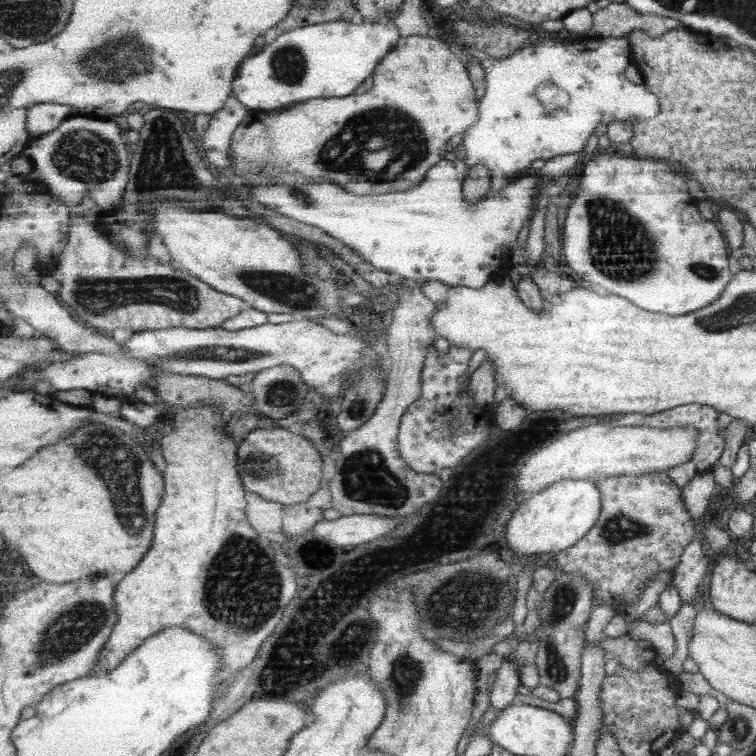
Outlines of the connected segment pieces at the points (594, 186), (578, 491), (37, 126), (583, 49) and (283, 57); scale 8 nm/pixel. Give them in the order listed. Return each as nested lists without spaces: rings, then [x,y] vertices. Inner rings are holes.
[[[616,150],[608,152],[598,152],[591,160],[583,164],[584,174],[580,180],[580,188],[576,191],[576,196],[572,198],[571,205],[568,208],[566,222],[562,228],[564,239],[564,262],[568,262],[568,266],[572,270],[576,270],[576,274],[592,284],[600,284],[602,288],[606,288],[610,294],[628,298],[630,302],[634,302],[636,306],[670,316],[680,316],[688,314],[705,306],[712,304],[726,288],[726,285],[732,280],[734,274],[729,270],[727,243],[723,237],[723,232],[714,220],[707,220],[700,215],[697,207],[697,199],[688,194],[688,188],[684,184],[682,174],[678,174],[674,170],[674,166],[666,164],[666,162],[652,162],[652,160],[634,160],[634,158],[618,158],[616,154],[620,154]]]
[[[566,478],[519,502],[505,528],[508,546],[518,556],[560,552],[576,544],[596,524],[601,511],[601,494],[596,481]]]
[[[58,103],[38,104],[28,111],[28,130],[30,131],[31,142],[46,136],[60,126],[67,119],[73,116],[74,108]]]
[[[544,37],[536,46],[523,46],[506,58],[486,58],[485,95],[480,103],[480,121],[464,135],[460,157],[469,164],[469,170],[476,165],[484,165],[488,172],[500,171],[508,179],[514,179],[534,160],[548,160],[553,156],[580,153],[587,145],[592,133],[600,124],[607,126],[614,122],[629,123],[649,120],[658,115],[658,98],[650,94],[646,87],[634,84],[626,78],[625,70],[632,64],[631,48],[627,37],[580,37],[576,40],[557,41]],[[552,82],[568,94],[568,104],[558,110],[547,110],[536,97],[540,84]]]
[[[398,13],[380,16],[380,20],[360,18],[352,22],[314,24],[281,34],[258,56],[244,61],[236,77],[235,94],[252,112],[284,111],[316,98],[353,95],[370,76],[374,76],[376,68],[403,37]]]

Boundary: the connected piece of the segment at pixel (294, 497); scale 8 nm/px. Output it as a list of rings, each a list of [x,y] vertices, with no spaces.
[[[259,428],[252,431],[240,448],[239,460],[245,486],[270,502],[285,505],[305,503],[322,488],[325,457],[295,428]]]

